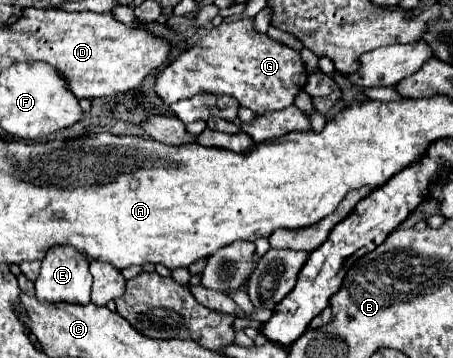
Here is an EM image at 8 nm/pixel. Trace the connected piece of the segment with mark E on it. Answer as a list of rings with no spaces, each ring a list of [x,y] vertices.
[[[53,246],[49,248],[47,256],[41,262],[41,274],[35,282],[35,294],[39,302],[49,302],[49,304],[89,304],[91,302],[91,282],[93,276],[89,272],[89,260],[79,254],[71,246]]]

